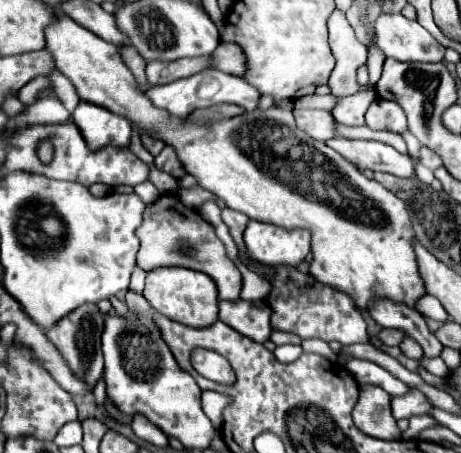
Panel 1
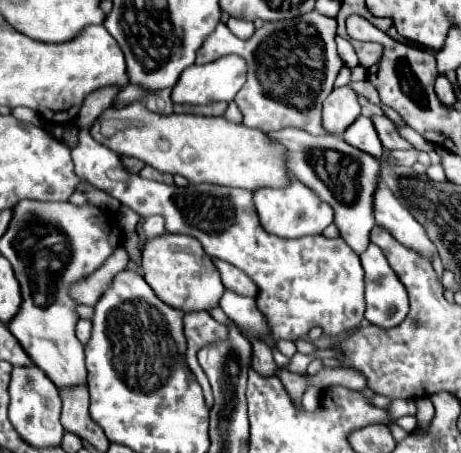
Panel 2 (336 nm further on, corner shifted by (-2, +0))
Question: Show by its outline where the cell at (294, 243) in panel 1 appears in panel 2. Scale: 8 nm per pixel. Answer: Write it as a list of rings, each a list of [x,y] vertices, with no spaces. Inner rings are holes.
[[[292,178],[286,188],[256,190],[254,202],[264,230],[280,238],[302,238],[310,234],[322,234],[322,230],[330,226],[334,220],[332,208],[324,204],[320,198],[316,198],[316,192],[304,186],[304,182],[300,182],[298,178]]]

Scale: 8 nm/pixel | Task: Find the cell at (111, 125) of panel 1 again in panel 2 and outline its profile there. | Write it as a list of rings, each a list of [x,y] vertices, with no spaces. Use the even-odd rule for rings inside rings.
[[[80,130],[80,142],[72,150],[74,170],[84,182],[94,188],[108,192],[110,196],[118,198],[124,206],[132,208],[140,216],[154,216],[160,214],[166,218],[166,232],[174,234],[188,234],[200,240],[204,252],[210,258],[220,258],[224,262],[234,264],[242,272],[246,272],[258,284],[258,308],[268,318],[272,328],[272,336],[276,340],[298,340],[308,334],[312,326],[320,326],[326,336],[338,336],[342,332],[354,330],[364,318],[364,270],[356,252],[352,252],[342,238],[326,238],[326,236],[308,236],[308,238],[276,238],[268,234],[258,220],[256,206],[252,202],[250,190],[228,188],[228,186],[158,186],[154,180],[144,180],[140,176],[132,176],[124,170],[120,156],[106,146],[98,144],[88,130]]]

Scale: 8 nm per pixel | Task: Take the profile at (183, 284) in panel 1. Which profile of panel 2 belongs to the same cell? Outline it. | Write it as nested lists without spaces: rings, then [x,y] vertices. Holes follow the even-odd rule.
[[[162,234],[160,238],[146,240],[142,248],[142,270],[144,280],[152,286],[156,296],[168,306],[174,306],[182,312],[210,310],[218,306],[224,294],[220,272],[216,270],[208,254],[204,254],[200,242],[186,234]]]

